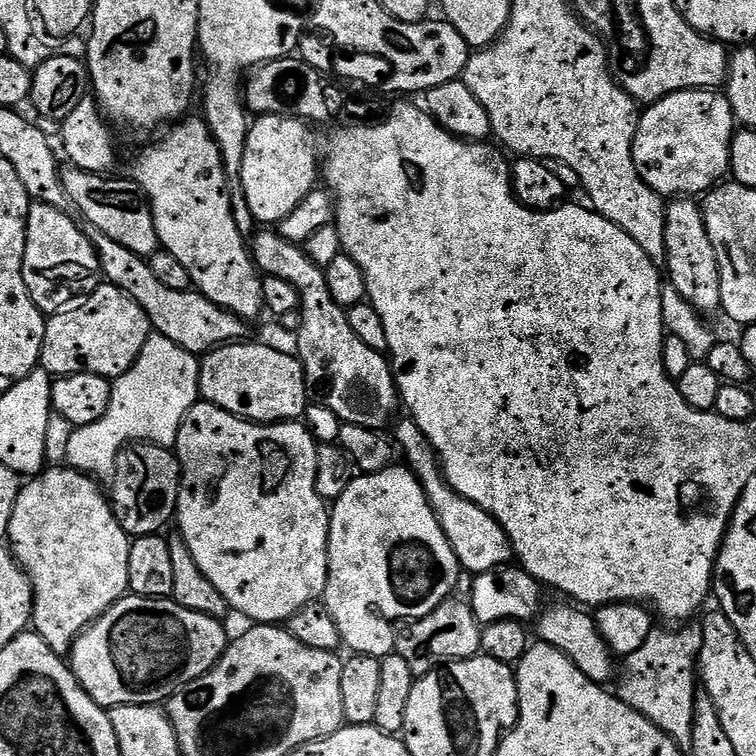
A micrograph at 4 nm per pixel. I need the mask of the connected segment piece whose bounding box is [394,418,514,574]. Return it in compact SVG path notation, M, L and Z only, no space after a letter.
M404 418L400 425L397 423L396 436L394 435L394 444L397 449L404 451L407 467L412 469L420 479L420 485L424 488L426 498L458 558L461 569L465 573L479 574L481 572L493 572L496 568L502 568L511 565L514 560L512 543L506 534L506 530L498 521L493 518L489 512L482 510L474 502L462 498L454 491L440 467L440 462L436 451L432 448L432 443L422 434L422 430L416 425L415 420Z

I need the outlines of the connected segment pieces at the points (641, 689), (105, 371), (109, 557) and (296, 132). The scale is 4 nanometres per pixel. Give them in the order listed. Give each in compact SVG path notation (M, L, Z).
M690 622L677 628L680 629L653 627L649 637L642 642L641 649L625 657L625 676L620 680L616 695L631 709L658 726L682 750L686 750L690 744L690 731L693 730L704 627L701 623Z
M104 282L76 307L47 317L39 367L44 368L53 378L73 376L74 374L98 374L115 378L126 374L130 370L130 366L134 366L138 354L142 354L142 346L146 346L148 337L153 335L153 332L154 329L146 310L142 310L142 306L138 306L138 302L134 302L134 298L130 298L130 294Z
M48 466L21 487L14 502L14 514L6 537L10 551L32 583L31 627L61 654L71 653L72 644L84 629L89 628L106 610L124 599L130 574L130 539L112 513L109 497L91 476L67 466Z
M290 115L256 116L249 127L240 181L257 225L279 226L282 218L317 187L322 152L316 149L316 136L311 130L305 121Z

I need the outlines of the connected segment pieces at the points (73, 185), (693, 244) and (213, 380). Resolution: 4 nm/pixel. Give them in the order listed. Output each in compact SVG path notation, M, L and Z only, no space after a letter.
M75 166L65 167L60 173L67 203L73 204L85 216L83 219L87 223L94 225L102 234L106 234L106 238L114 238L118 246L126 246L126 250L134 254L151 258L158 251L160 243L154 230L152 206L127 179L111 180L112 178L108 174L87 172Z
M676 198L666 208L666 276L702 314L721 311L720 307L720 267L714 254L714 242L706 230L706 222L701 205L692 198Z
M237 342L213 348L200 360L200 396L203 403L213 404L243 420L251 420L254 424L283 424L296 422L310 405L308 383L304 377L304 368L299 359L291 351L279 352L268 344L248 344Z

